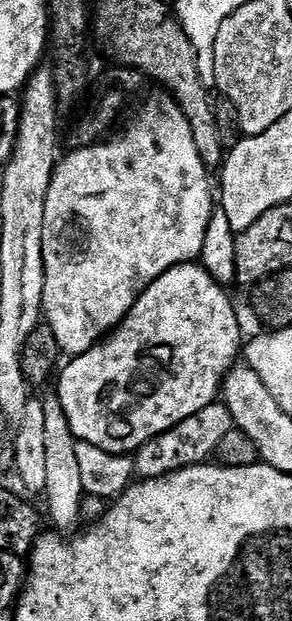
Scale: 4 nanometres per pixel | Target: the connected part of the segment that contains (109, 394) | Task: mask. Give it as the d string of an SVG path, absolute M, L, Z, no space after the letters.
M195 261L181 262L179 266L172 266L162 276L154 279L150 285L146 287L140 294L140 298L132 306L132 311L120 321L119 326L111 331L110 336L91 346L85 354L75 355L71 359L72 362L64 371L61 369L60 374L60 390L58 389L58 397L62 404L62 412L66 414L66 420L72 429L72 435L75 436L77 442L86 441L95 448L104 449L108 453L115 455L131 455L133 452L151 440L158 437L168 429L188 416L199 412L206 405L217 401L218 395L222 390L222 381L225 374L232 368L236 359L236 353L241 353L242 342L240 346L240 318L236 315L236 310L232 307L232 302L228 299L228 290L220 285L211 277L200 264Z

